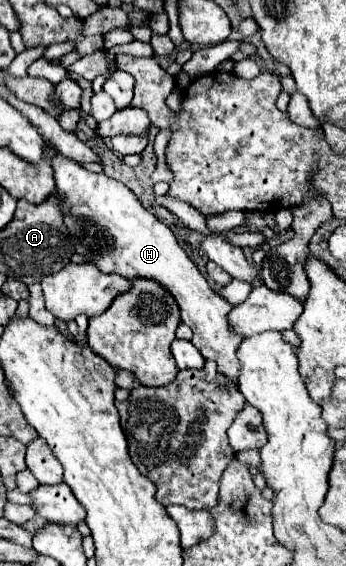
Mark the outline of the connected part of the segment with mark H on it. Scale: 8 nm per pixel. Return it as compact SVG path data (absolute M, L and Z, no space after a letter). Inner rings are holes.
M55 151L51 157L55 169L55 185L59 205L69 229L75 253L89 257L89 261L107 273L117 273L127 279L151 277L171 291L181 307L181 321L191 327L191 343L205 359L213 359L217 369L231 379L237 379L239 359L235 351L241 337L231 337L227 329L227 313L231 303L217 295L207 279L199 273L195 263L179 247L173 231L149 213L135 193L123 183L107 177L105 173L91 173L81 163Z

